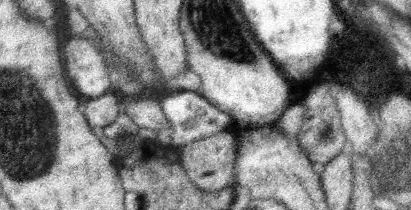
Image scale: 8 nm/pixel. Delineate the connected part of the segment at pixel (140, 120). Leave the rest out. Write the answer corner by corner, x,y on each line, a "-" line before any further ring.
128,99
126,103
122,103
122,115
124,119
132,121
134,125
140,127
146,127
146,129
152,129
154,133
160,131
160,129
170,129
168,121
164,119
162,111
160,111
160,103
158,101
152,101
152,99

